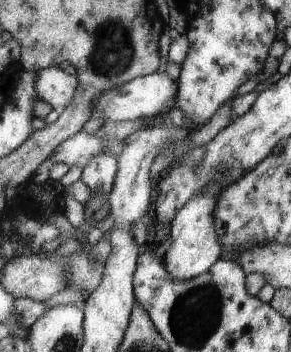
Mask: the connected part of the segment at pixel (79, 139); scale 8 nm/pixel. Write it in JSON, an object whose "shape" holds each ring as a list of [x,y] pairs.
{"shape":[[[81,130],[55,148],[52,160],[55,160],[55,163],[63,162],[69,167],[75,164],[75,166],[83,168],[92,160],[93,156],[101,154],[103,151],[111,151],[112,155],[118,157],[123,145],[124,140],[99,138],[99,136]]]}

